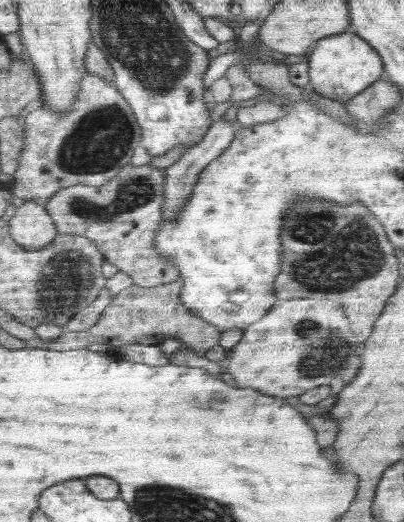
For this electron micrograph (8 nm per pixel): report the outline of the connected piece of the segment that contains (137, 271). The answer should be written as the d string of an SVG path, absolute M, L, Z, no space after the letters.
M128 163L122 166L118 173L103 186L75 186L63 188L46 200L45 210L53 219L56 231L61 234L81 235L96 244L104 256L104 260L115 265L119 271L126 272L133 284L141 288L151 288L169 284L178 279L179 271L168 258L155 251L155 233L163 220L165 170L142 165L135 167Z

